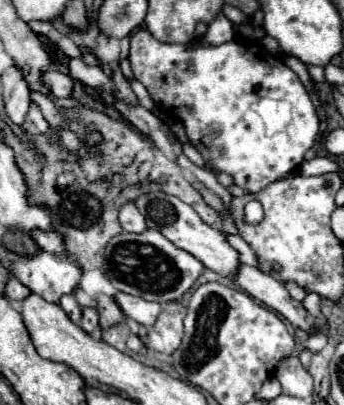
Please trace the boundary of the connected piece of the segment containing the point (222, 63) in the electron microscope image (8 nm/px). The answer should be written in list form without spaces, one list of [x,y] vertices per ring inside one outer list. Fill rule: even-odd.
[[[139,29],[131,37],[129,61],[135,79],[147,87],[151,99],[159,107],[171,111],[185,125],[191,143],[203,153],[203,157],[209,159],[215,169],[233,175],[235,183],[251,193],[259,193],[269,183],[295,171],[301,165],[303,155],[315,143],[319,117],[305,85],[299,81],[297,73],[265,49],[255,51],[245,43],[227,43],[187,51],[187,45],[165,45],[149,35],[147,29]],[[259,99],[269,99],[263,103],[263,117],[255,105]]]

